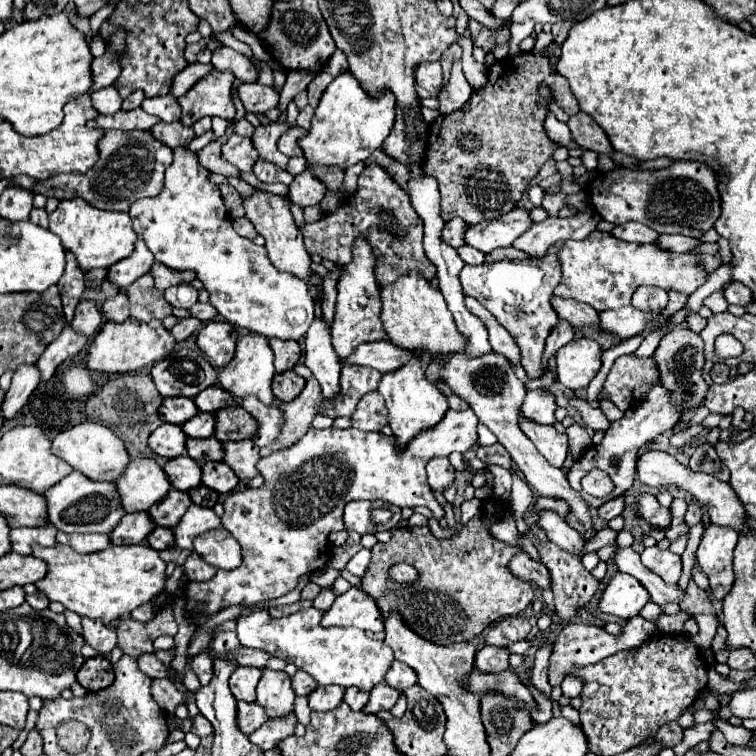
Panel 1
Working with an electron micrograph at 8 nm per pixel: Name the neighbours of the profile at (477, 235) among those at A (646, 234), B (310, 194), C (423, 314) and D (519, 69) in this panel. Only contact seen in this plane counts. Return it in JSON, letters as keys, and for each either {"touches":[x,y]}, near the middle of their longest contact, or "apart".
{"A":"apart","B":"apart","C":"apart","D":{"touches":[491,218]}}

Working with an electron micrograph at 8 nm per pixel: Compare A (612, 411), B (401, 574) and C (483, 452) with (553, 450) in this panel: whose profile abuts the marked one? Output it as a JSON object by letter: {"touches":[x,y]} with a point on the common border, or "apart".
{"A":"apart","B":"apart","C":"apart"}

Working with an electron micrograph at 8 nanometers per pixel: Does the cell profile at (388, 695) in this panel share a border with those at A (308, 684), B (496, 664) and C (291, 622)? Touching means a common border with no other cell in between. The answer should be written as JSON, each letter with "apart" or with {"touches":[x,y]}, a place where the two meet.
{"A":"apart","B":"apart","C":{"touches":[376,685]}}

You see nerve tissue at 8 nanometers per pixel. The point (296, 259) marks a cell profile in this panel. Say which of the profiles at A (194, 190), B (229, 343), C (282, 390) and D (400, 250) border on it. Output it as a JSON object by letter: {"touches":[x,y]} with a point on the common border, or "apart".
{"A":{"touches":[289,273]},"B":"apart","C":"apart","D":{"touches":[304,243]}}

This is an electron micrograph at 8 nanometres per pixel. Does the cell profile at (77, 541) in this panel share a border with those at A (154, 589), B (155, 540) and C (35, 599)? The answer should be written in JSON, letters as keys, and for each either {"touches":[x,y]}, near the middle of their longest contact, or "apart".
{"A":{"touches":[79,551]},"B":"apart","C":"apart"}

